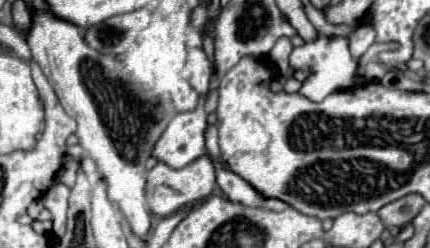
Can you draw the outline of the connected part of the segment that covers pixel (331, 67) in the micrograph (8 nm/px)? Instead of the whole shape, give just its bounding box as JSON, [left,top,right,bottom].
[289,35,361,101]

